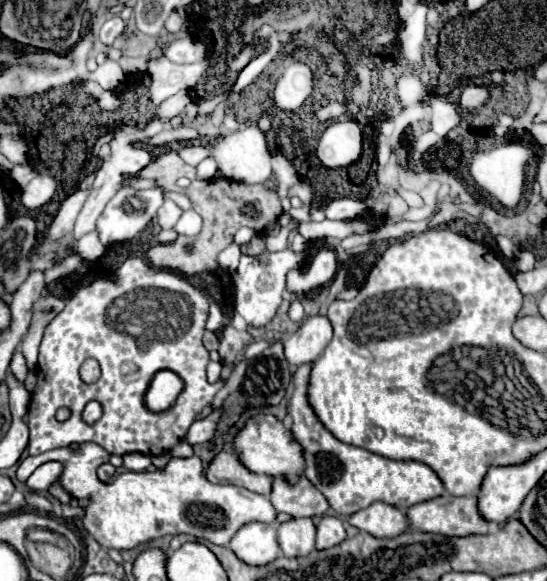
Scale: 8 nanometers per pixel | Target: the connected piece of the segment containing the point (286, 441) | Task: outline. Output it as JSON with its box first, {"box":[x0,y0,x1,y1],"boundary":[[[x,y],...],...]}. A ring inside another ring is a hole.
{"box":[236,415,304,481],"boundary":[[[258,415],[256,419],[248,421],[246,427],[240,431],[240,435],[236,437],[236,451],[240,453],[242,463],[254,473],[264,473],[272,477],[284,475],[290,481],[296,481],[296,477],[300,477],[302,467],[304,467],[300,445],[292,441],[288,427],[284,427],[284,423],[280,423],[272,415]]]}

